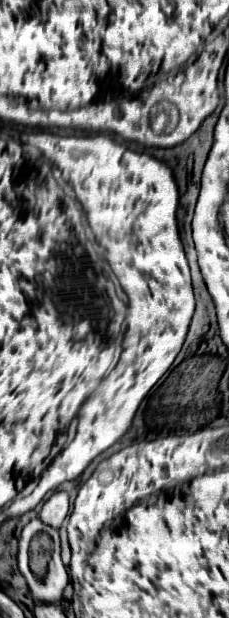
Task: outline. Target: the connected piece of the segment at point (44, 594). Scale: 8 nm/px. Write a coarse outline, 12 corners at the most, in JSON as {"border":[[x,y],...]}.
{"border":[[37,518],[17,560],[35,602],[61,602],[69,574],[57,528]]}

